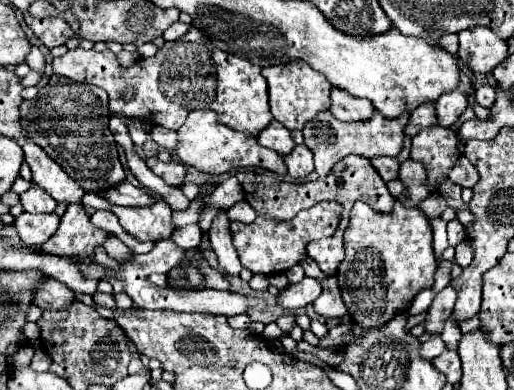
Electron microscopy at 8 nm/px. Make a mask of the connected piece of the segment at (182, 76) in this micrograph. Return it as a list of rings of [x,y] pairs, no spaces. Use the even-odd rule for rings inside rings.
[[[191,28],[183,38],[179,38],[175,42],[165,42],[165,46],[153,58],[137,60],[129,68],[121,68],[111,50],[97,52],[95,48],[91,48],[91,50],[75,48],[75,50],[69,50],[65,56],[53,60],[53,74],[63,76],[73,82],[85,82],[85,84],[95,84],[95,86],[103,88],[109,94],[109,110],[117,116],[141,118],[151,124],[165,126],[169,130],[179,130],[183,126],[187,114],[197,108],[213,110],[221,124],[225,124],[233,130],[247,132],[251,136],[257,136],[273,120],[273,116],[269,112],[269,100],[267,100],[267,82],[261,76],[261,68],[239,56],[227,54],[223,50],[215,50],[215,48],[207,50],[205,36],[197,28]],[[127,88],[133,88],[131,102],[123,100],[123,94]]]

